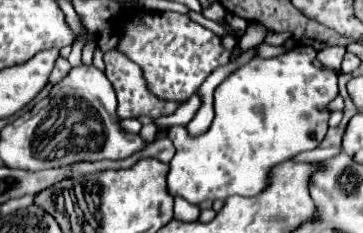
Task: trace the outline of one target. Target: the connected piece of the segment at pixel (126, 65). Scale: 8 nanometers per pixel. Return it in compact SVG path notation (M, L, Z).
M117 49L105 53L105 75L117 93L119 117L149 115L157 119L161 115L171 115L179 107L175 101L165 101L151 95L151 91L147 91L147 81L143 79L141 67Z

